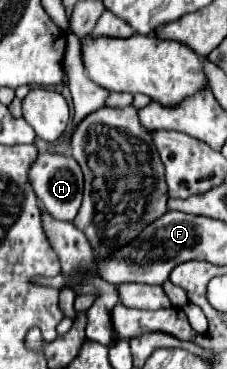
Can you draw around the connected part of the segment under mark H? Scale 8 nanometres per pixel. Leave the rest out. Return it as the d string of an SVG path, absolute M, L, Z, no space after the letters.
M56 152L40 154L34 168L30 170L30 184L32 184L40 204L44 206L44 210L50 216L54 216L56 220L74 220L74 216L78 214L80 204L82 204L84 180L82 180L82 170L72 156L56 154Z

